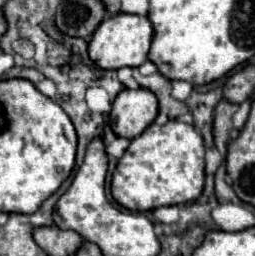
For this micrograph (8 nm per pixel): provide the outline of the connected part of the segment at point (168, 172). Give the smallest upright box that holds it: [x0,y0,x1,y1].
[111,120,205,212]

